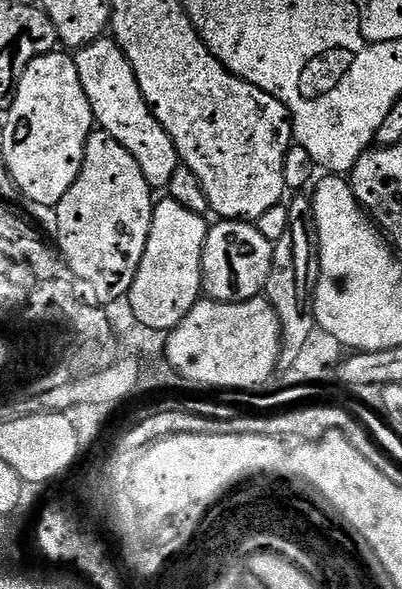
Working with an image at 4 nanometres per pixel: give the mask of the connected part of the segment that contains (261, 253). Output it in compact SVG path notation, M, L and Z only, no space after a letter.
M221 219L208 230L206 246L202 250L203 295L223 304L237 304L253 300L263 293L270 278L273 244L262 238L255 223Z

